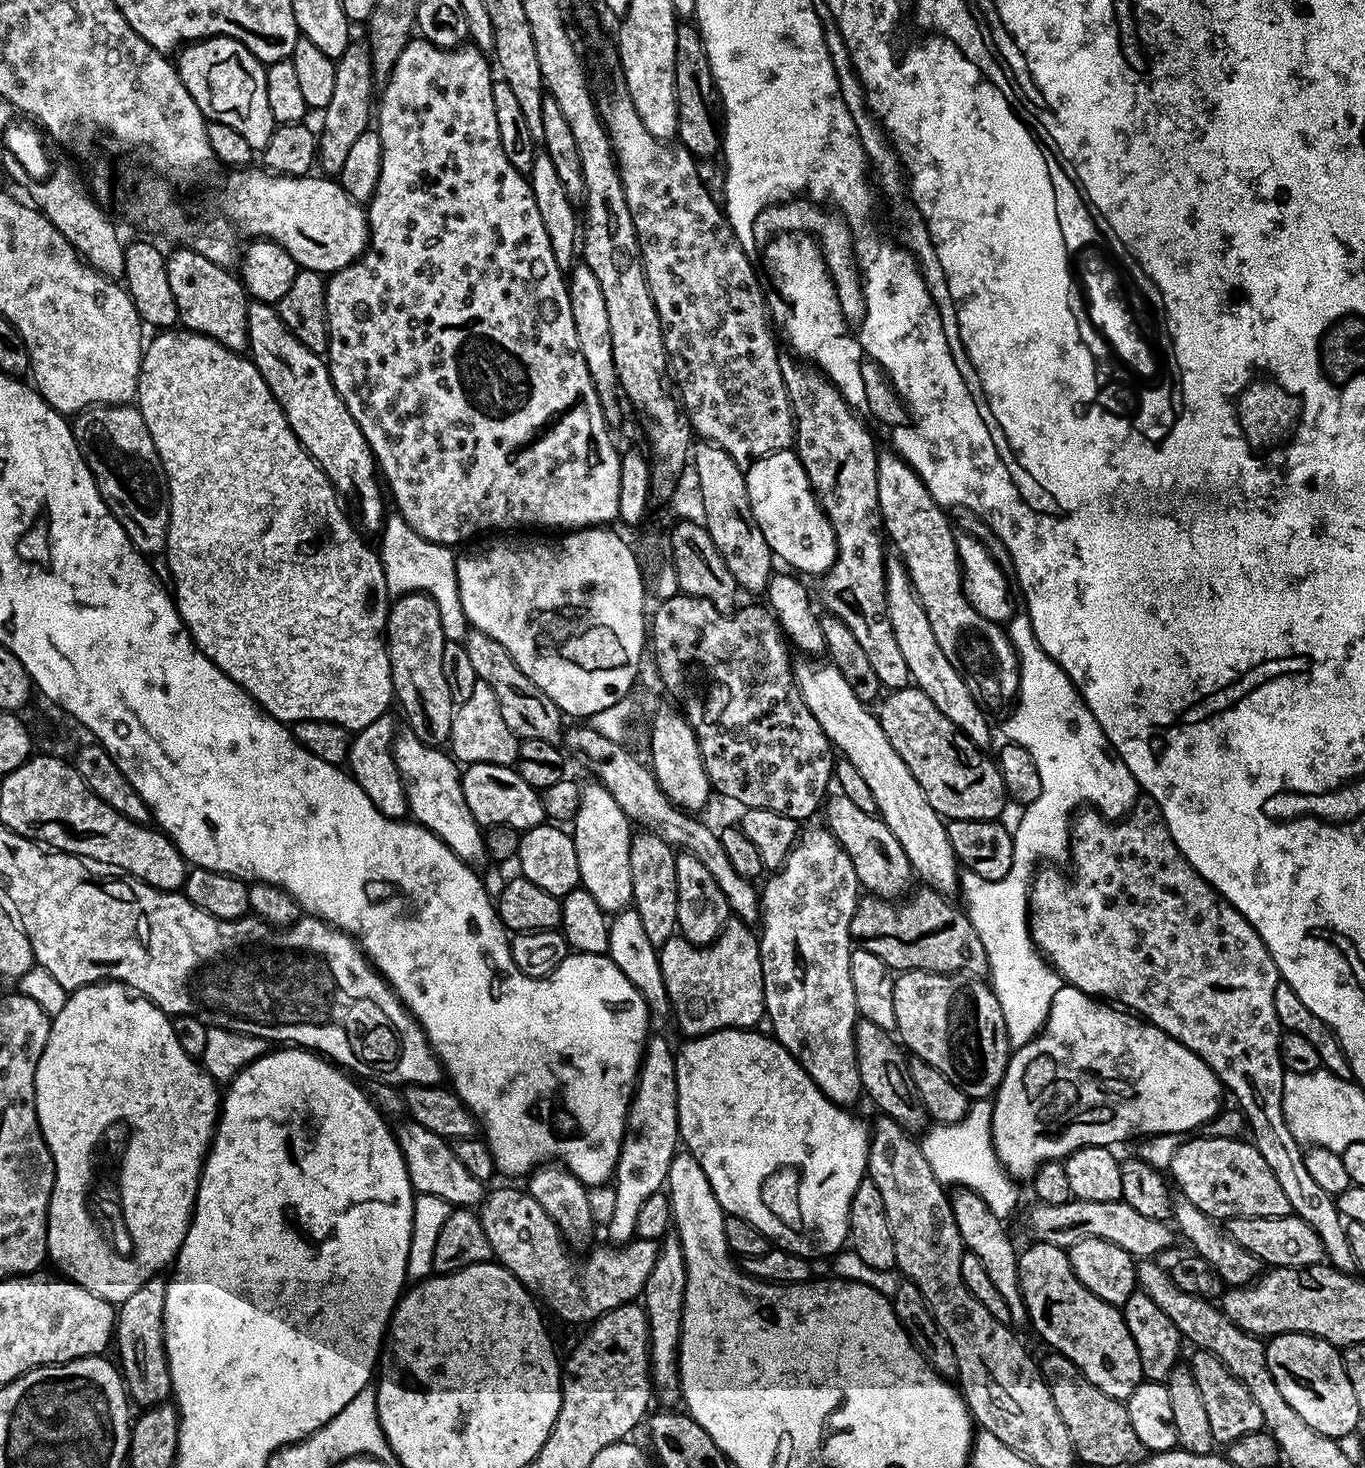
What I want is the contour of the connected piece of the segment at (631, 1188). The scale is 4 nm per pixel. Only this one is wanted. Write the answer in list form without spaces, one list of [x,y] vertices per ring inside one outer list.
[[[653,1035],[644,1045],[640,1073],[636,1075],[632,1101],[628,1103],[628,1121],[616,1163],[614,1214],[610,1214],[606,1222],[613,1245],[623,1246],[635,1237],[642,1205],[650,1194],[661,1191],[667,1185],[670,1162],[675,1158],[680,1143],[676,1052],[662,1037]]]

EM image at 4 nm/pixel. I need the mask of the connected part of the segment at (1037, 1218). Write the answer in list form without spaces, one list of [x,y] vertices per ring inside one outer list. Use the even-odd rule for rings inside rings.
[[[1073,1198],[1062,1202],[1062,1206],[1039,1202],[1033,1205],[1028,1212],[1028,1228],[1041,1244],[1057,1244],[1067,1250],[1074,1246],[1074,1242],[1082,1242],[1082,1238],[1106,1238],[1106,1242],[1122,1246],[1122,1250],[1129,1252],[1133,1258],[1159,1257],[1159,1252],[1166,1251],[1172,1244],[1174,1228],[1171,1223],[1145,1218],[1122,1198],[1114,1202],[1086,1202]]]

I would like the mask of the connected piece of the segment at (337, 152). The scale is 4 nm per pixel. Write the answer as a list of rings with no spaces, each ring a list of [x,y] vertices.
[[[356,42],[349,43],[347,50],[336,61],[336,73],[334,74],[334,94],[330,98],[330,106],[322,109],[322,116],[324,116],[324,125],[318,128],[318,139],[316,142],[316,164],[319,171],[325,177],[336,178],[339,177],[343,164],[346,162],[349,151],[354,147],[354,141],[358,139],[358,134],[369,131],[370,124],[368,119],[373,119],[374,116],[374,92],[372,96],[372,87],[377,87],[378,81],[372,75],[372,59],[368,53],[367,43]]]

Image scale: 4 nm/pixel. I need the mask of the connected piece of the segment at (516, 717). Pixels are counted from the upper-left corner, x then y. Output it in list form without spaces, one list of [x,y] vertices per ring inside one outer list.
[[[475,630],[469,631],[463,637],[462,643],[466,654],[470,654],[470,662],[474,665],[477,677],[485,680],[490,690],[494,690],[494,698],[498,698],[502,718],[506,726],[510,726],[512,733],[520,740],[542,738],[551,744],[560,744],[562,729],[566,724],[560,707],[542,689],[534,686],[534,682],[530,682],[526,674],[522,674],[522,670],[506,650],[506,646],[502,646],[502,642],[490,638],[485,632]]]

